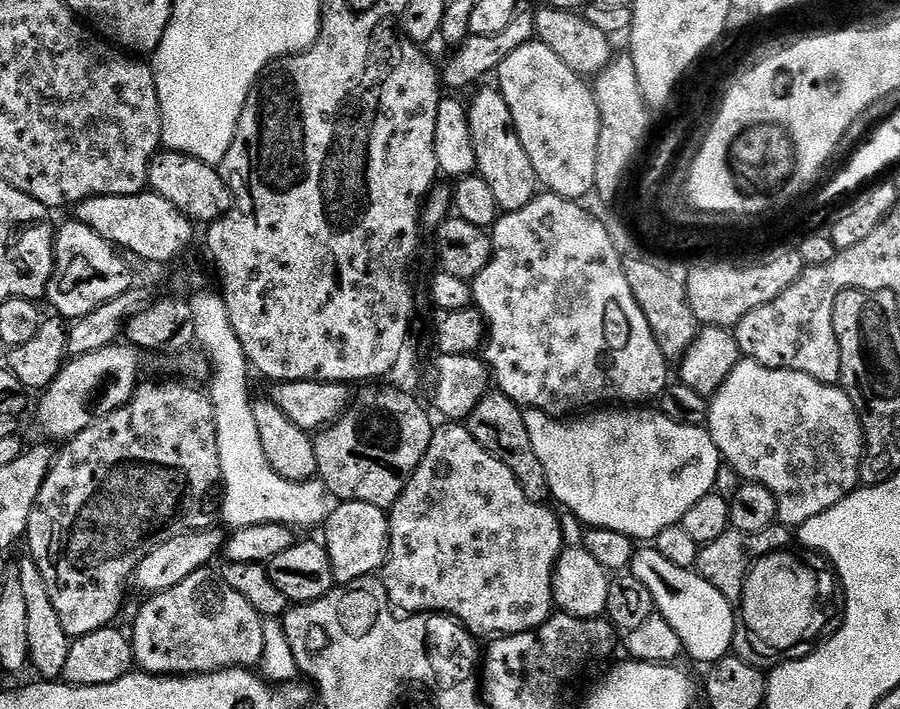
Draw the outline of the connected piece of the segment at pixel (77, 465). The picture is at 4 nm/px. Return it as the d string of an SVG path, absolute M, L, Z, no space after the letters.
M164 380L161 384L141 383L132 401L114 410L106 418L94 422L82 434L72 437L63 445L64 448L55 453L52 468L46 474L46 482L38 490L38 498L34 510L28 519L26 541L30 558L38 566L42 578L46 582L46 590L50 594L50 602L54 602L54 610L62 621L62 630L70 638L94 634L94 630L102 630L113 623L112 620L120 612L120 603L124 600L124 583L133 579L138 562L154 550L162 542L174 538L183 532L197 532L200 528L209 527L210 520L204 513L204 499L212 492L212 487L221 483L220 459L218 458L218 438L216 437L216 419L211 395L192 384L179 384L176 380Z

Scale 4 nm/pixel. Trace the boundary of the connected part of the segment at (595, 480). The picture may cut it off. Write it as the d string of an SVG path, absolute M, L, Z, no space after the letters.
M616 406L611 410L592 410L575 418L557 418L536 408L524 412L534 454L538 454L542 470L546 470L551 499L569 508L584 526L618 530L636 542L651 541L662 530L680 524L686 510L717 487L716 475L722 469L720 452L704 428L679 424L666 418L663 412L651 412L648 408L651 407Z

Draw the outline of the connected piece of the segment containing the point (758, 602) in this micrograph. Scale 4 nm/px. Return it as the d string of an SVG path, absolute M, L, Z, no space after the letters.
M771 552L757 560L748 572L744 592L738 597L738 616L743 627L745 624L760 643L761 654L773 656L776 662L804 657L805 650L811 649L829 631L828 615L832 612L833 577L808 568L787 552Z

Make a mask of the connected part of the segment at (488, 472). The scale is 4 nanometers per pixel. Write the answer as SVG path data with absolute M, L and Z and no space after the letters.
M444 422L433 431L430 438L430 450L426 450L426 458L416 468L416 473L405 486L398 502L392 505L388 517L388 560L382 569L384 589L392 607L404 614L443 614L460 621L473 636L477 638L495 638L497 636L513 636L534 630L542 626L554 615L552 599L552 579L561 552L566 547L564 532L560 529L560 520L548 509L547 503L535 504L522 494L522 486L518 486L518 478L510 474L510 466L498 462L494 454L486 451L460 422Z

